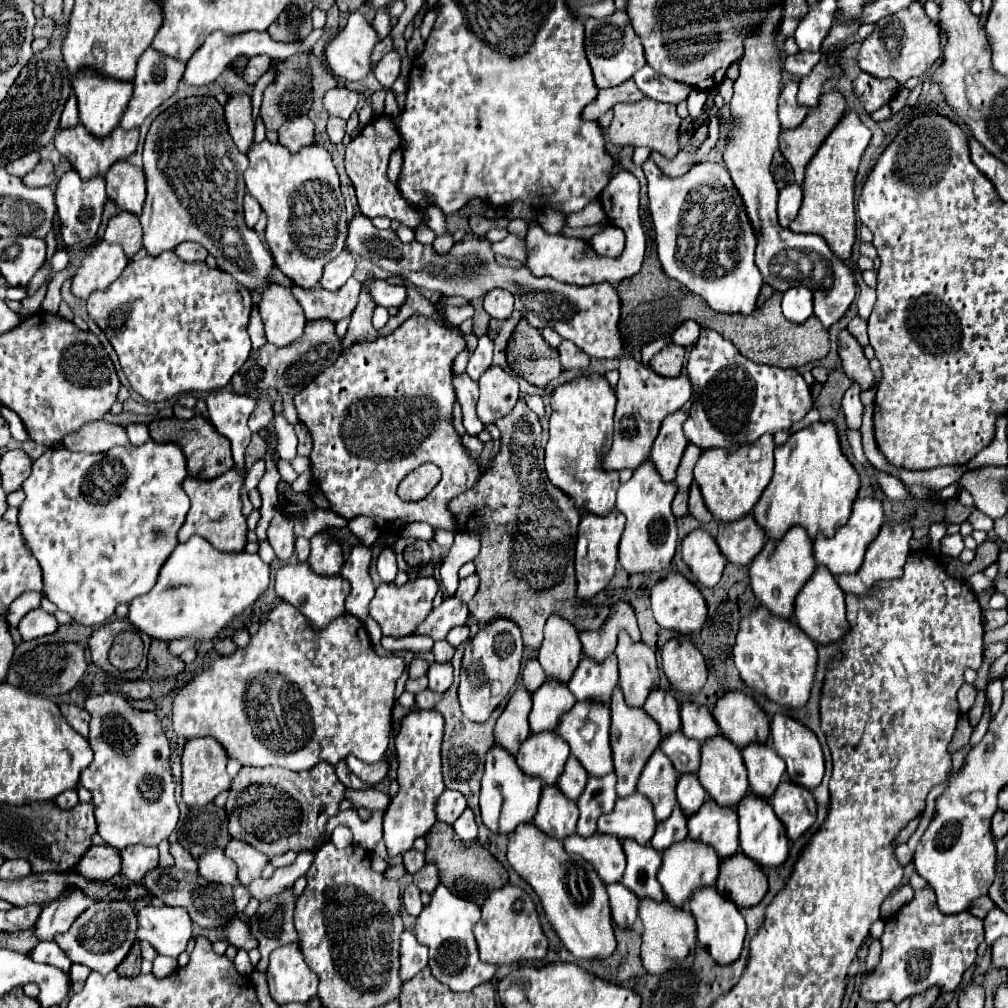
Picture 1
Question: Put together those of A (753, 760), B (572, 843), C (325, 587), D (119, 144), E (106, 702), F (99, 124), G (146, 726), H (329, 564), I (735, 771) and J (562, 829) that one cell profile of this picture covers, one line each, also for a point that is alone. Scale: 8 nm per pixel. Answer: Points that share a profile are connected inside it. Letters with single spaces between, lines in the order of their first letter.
A
B
C
D
E G
F
H
I
J

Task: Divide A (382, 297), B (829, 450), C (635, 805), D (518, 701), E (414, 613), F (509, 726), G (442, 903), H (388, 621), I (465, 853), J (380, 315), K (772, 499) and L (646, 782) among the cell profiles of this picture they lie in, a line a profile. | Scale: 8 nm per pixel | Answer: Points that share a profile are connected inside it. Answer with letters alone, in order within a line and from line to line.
A
B K
C
D F
E H
G
I
J
L

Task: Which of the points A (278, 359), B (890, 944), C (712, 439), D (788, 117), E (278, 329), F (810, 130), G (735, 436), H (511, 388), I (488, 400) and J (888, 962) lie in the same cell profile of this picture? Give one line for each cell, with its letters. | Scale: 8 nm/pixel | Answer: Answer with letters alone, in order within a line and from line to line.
A
B J
C G
D
E
F
H I

